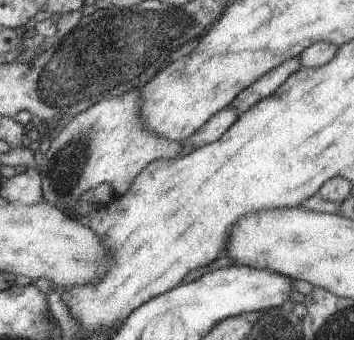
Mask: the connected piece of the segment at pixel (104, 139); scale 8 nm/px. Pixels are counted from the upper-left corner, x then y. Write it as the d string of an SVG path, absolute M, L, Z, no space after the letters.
M140 88L108 99L101 99L85 110L69 116L68 123L51 139L43 159L36 168L41 179L41 190L46 203L67 211L78 196L100 183L113 186L115 195L126 193L134 178L145 165L157 159L175 158L182 146L156 136L145 128L141 120Z

